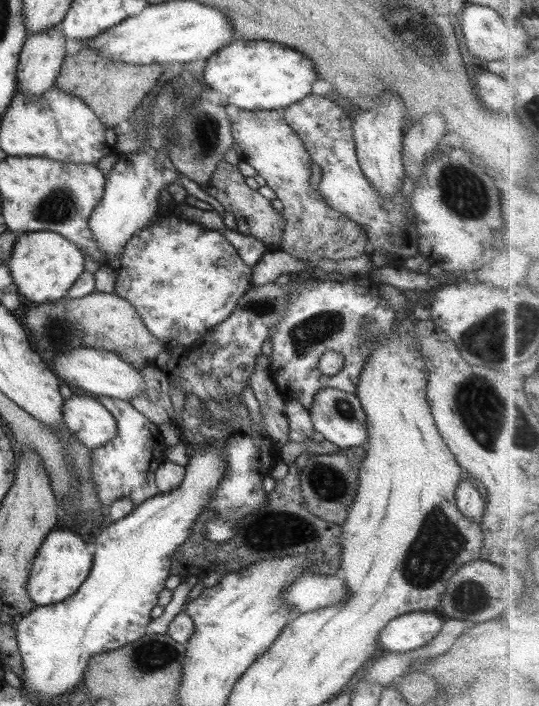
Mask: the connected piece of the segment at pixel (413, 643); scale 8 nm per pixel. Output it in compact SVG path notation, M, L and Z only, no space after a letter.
M414 611L386 623L378 641L388 652L409 652L429 644L444 624L437 611Z

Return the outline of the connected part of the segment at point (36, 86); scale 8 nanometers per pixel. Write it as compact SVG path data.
M59 24L27 35L19 54L16 91L38 95L52 88L68 55L65 44L66 37Z

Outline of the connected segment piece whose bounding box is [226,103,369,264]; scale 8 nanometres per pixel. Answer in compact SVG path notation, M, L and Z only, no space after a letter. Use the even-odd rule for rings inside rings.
M228 103L226 105L226 111L228 111L230 121L232 121L232 136L234 137L234 142L230 148L236 150L240 159L250 164L257 171L257 174L262 176L266 181L266 185L274 190L277 199L282 201L286 207L284 214L288 217L283 220L281 229L282 242L277 248L291 254L297 259L309 261L314 264L322 260L322 258L344 260L344 258L364 256L366 254L366 242L369 241L369 237L360 225L328 206L322 194L316 190L316 186L310 184L313 160L310 159L310 154L306 151L302 139L286 123L286 119L282 117L281 109L242 110Z

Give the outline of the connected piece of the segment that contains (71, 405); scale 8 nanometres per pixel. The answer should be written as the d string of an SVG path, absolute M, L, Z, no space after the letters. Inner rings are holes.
M71 396L62 404L69 432L84 445L96 449L116 438L117 424L112 413L92 396Z

